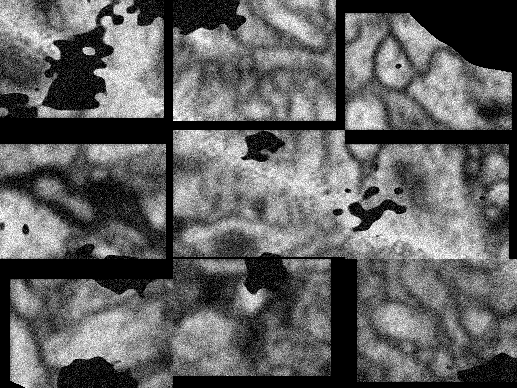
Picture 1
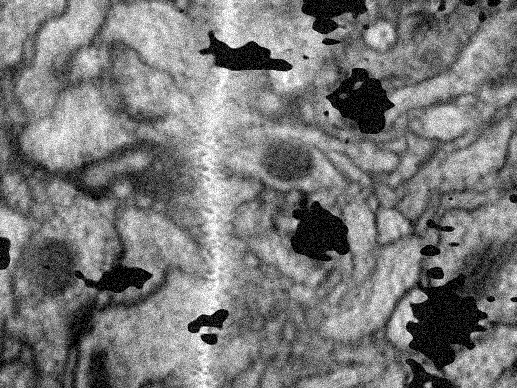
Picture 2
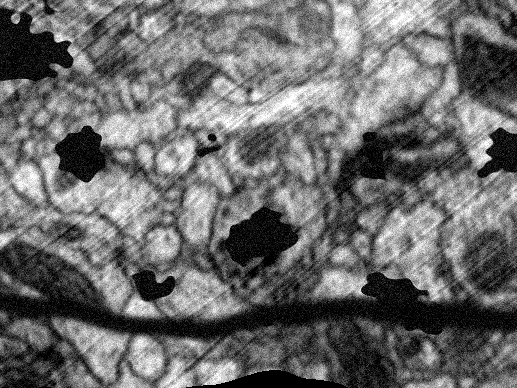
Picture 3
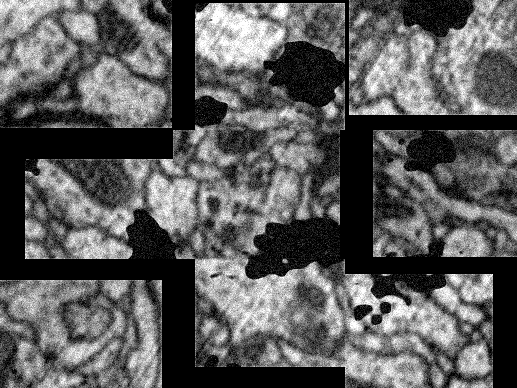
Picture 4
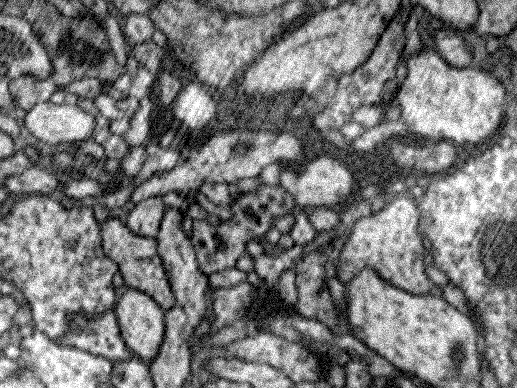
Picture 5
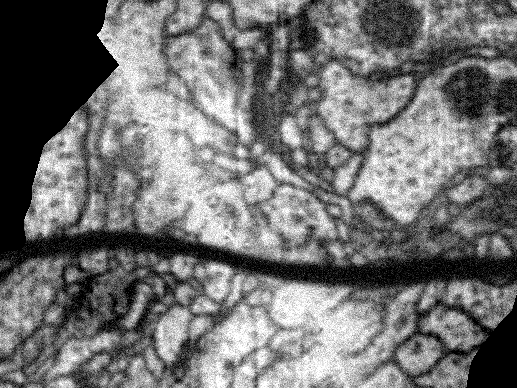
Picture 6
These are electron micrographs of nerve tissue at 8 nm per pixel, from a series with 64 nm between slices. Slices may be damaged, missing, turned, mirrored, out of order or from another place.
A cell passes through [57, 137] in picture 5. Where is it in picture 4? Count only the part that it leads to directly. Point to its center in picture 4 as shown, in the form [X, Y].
[464, 244]

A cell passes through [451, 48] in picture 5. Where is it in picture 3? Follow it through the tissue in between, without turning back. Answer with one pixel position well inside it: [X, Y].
[429, 51]

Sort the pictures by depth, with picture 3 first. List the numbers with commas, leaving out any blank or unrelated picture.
3, 6, 4, 2, 1, 5

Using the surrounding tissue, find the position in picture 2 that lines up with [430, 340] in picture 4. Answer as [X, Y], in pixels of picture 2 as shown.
[432, 202]

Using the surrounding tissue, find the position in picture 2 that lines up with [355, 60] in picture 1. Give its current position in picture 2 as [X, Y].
[385, 383]

